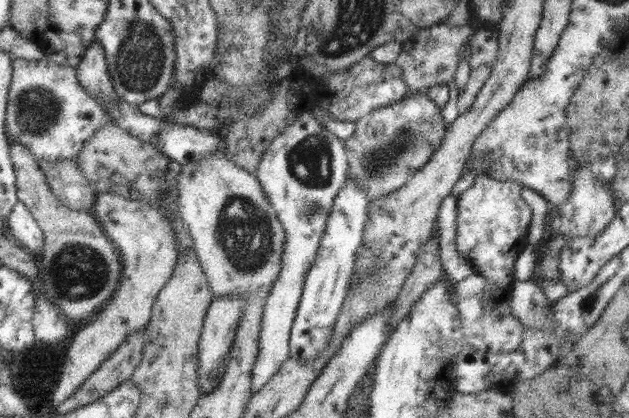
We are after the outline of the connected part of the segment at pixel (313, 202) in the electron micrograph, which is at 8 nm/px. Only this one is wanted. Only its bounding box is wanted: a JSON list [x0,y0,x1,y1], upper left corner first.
[250,111,349,395]

